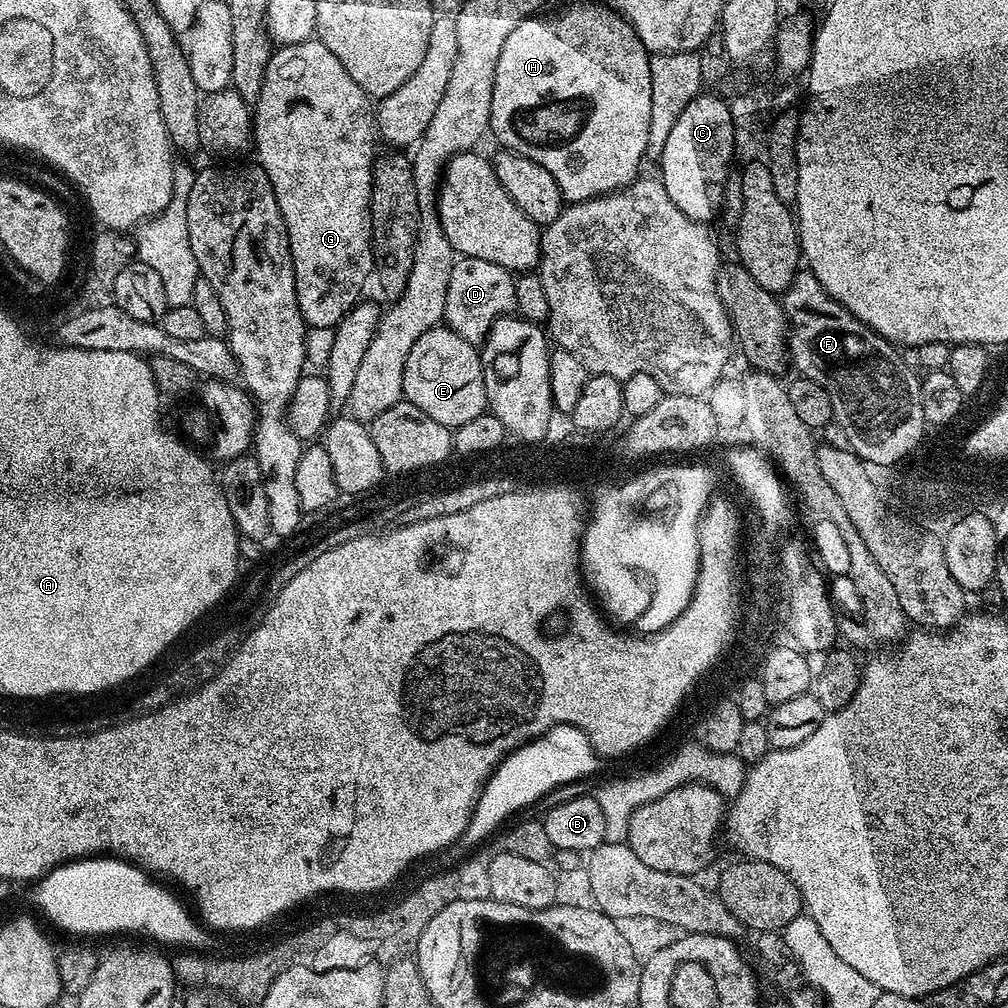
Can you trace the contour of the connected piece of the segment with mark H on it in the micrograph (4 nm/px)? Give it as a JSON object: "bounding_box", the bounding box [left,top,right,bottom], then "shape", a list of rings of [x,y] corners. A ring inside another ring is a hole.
{"bounding_box":[490,3,651,204],"shape":[[[607,3],[604,4],[572,4],[553,16],[537,14],[522,21],[514,30],[510,30],[510,38],[502,42],[502,54],[498,54],[498,70],[494,70],[494,98],[490,98],[491,135],[496,135],[497,145],[518,155],[538,162],[553,175],[558,182],[565,201],[577,204],[583,200],[593,200],[595,196],[605,196],[607,192],[616,192],[637,179],[640,163],[645,163],[647,135],[650,134],[651,78],[650,53],[638,38],[638,34],[619,12],[614,11]]]}

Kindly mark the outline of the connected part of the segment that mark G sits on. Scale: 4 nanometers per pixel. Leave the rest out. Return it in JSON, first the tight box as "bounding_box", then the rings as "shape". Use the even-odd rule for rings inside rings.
{"bounding_box":[254,39,378,329],"shape":[[[310,39],[297,44],[285,44],[277,47],[268,60],[264,68],[264,81],[260,97],[254,102],[254,153],[260,168],[266,170],[266,178],[270,178],[270,186],[274,190],[274,198],[278,202],[278,210],[282,210],[282,218],[286,226],[288,235],[288,245],[292,255],[292,265],[294,266],[294,278],[296,279],[296,297],[300,313],[305,325],[312,328],[335,329],[340,320],[350,309],[356,307],[361,299],[360,291],[364,288],[368,276],[373,275],[372,266],[372,215],[370,214],[370,198],[372,197],[372,162],[374,153],[377,151],[376,140],[378,141],[377,113],[374,111],[373,101],[346,74],[346,69],[342,67],[342,62],[326,50],[326,46],[318,39]]]}

